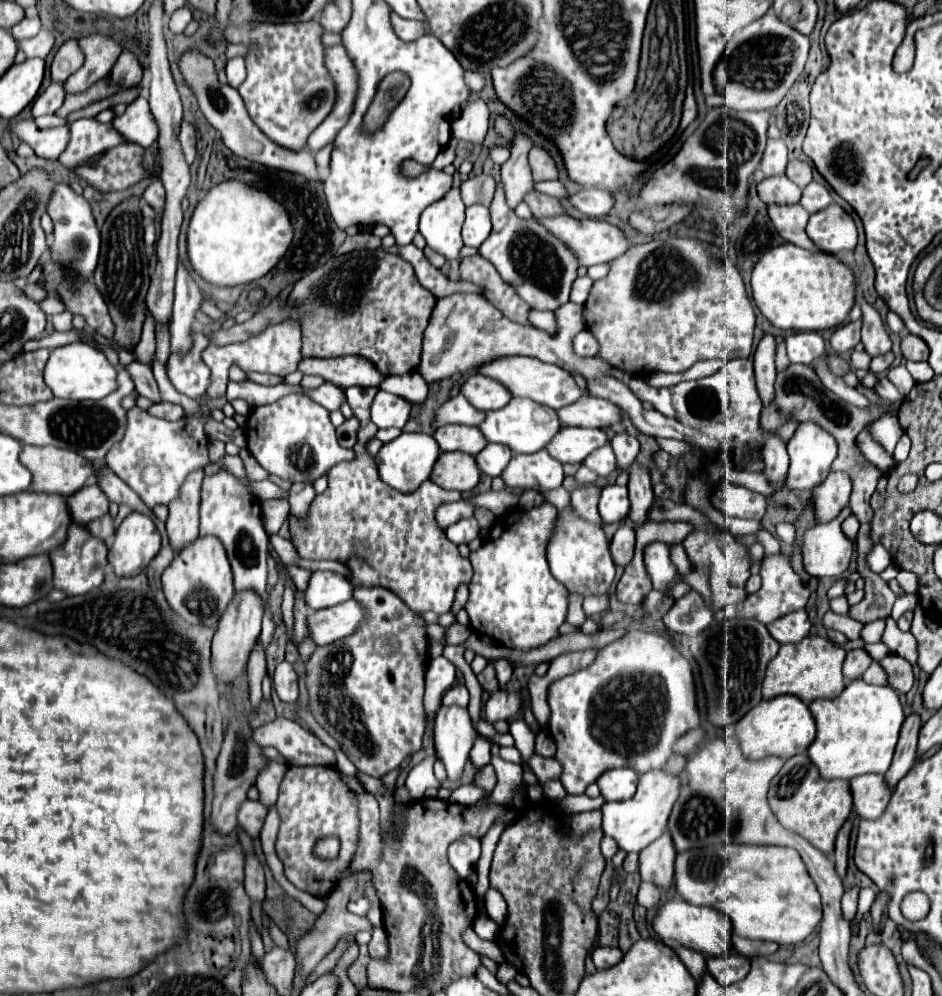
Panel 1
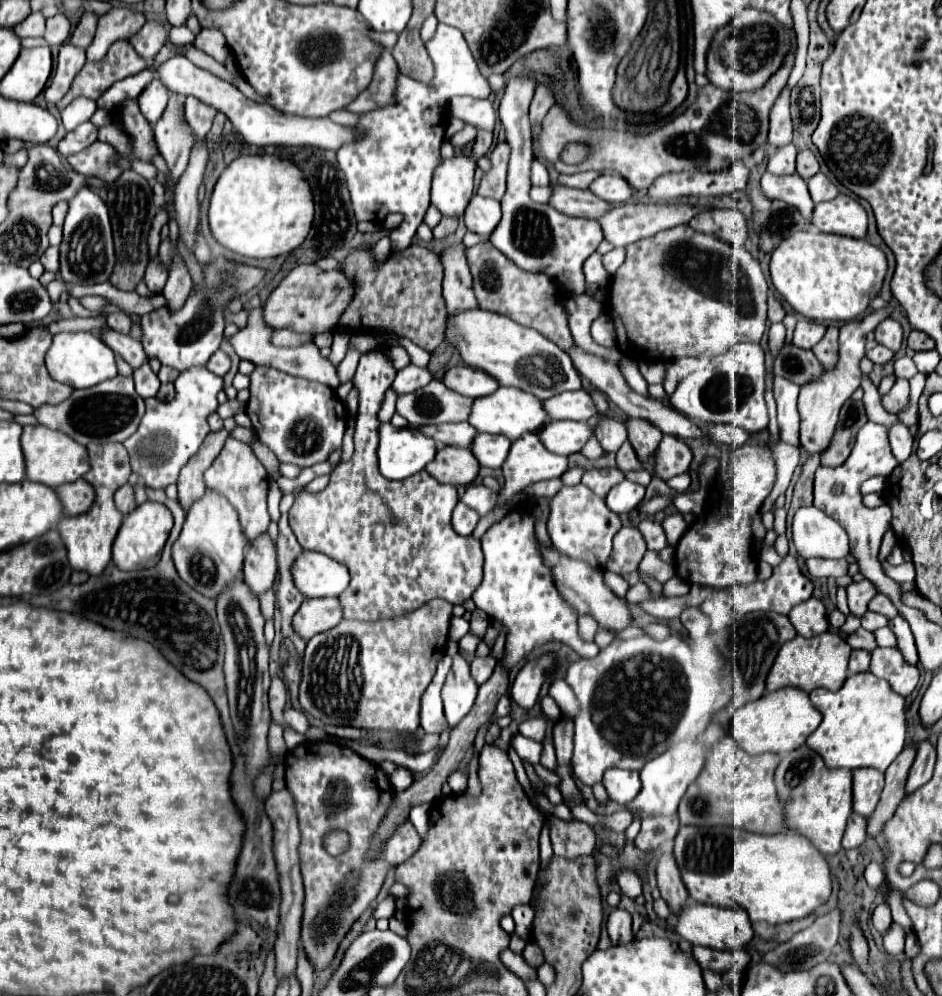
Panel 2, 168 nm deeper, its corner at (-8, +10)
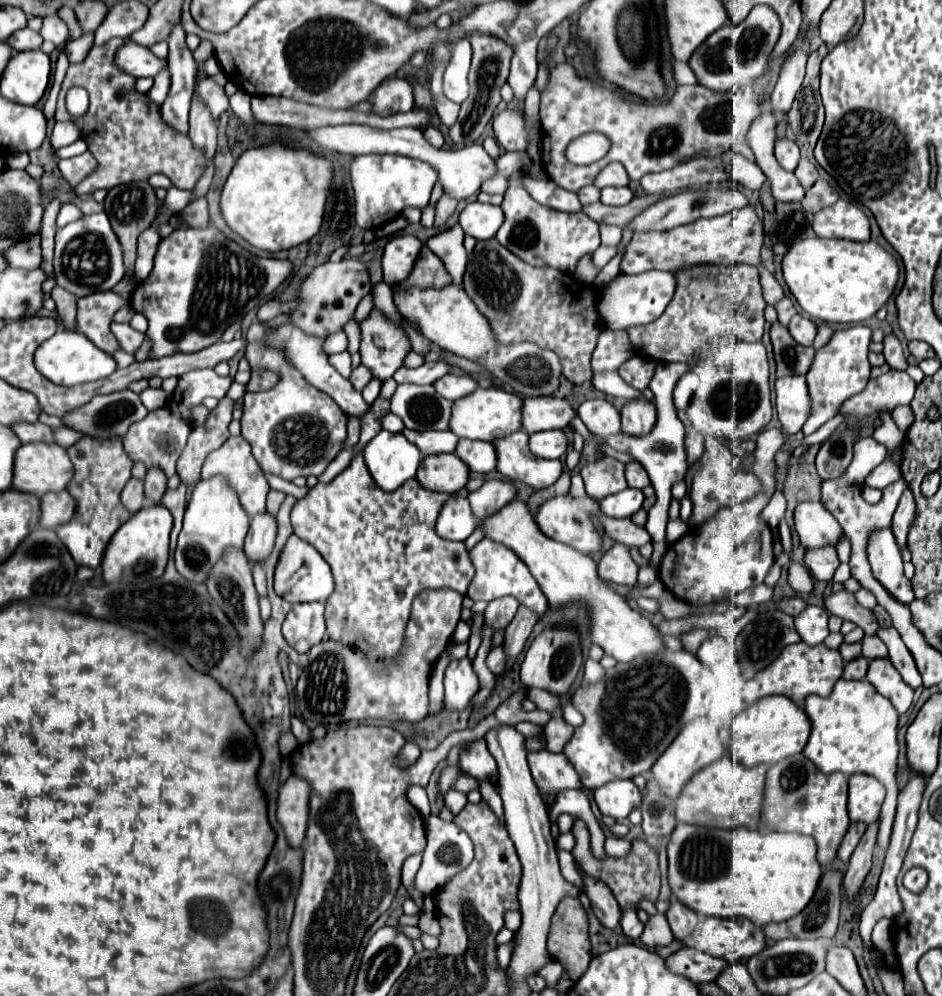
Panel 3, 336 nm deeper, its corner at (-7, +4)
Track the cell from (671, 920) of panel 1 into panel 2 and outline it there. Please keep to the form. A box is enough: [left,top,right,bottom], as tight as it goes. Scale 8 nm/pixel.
[674,900,754,950]

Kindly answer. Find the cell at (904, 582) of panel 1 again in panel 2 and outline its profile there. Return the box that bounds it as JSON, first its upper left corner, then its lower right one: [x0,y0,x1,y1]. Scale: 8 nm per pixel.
[882,562,916,582]

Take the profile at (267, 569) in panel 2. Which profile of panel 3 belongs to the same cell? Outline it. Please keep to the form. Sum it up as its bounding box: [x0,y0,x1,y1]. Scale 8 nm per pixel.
[245,512,277,562]

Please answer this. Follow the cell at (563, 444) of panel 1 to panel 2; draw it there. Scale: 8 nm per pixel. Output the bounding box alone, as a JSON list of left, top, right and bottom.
[538,420,594,456]

